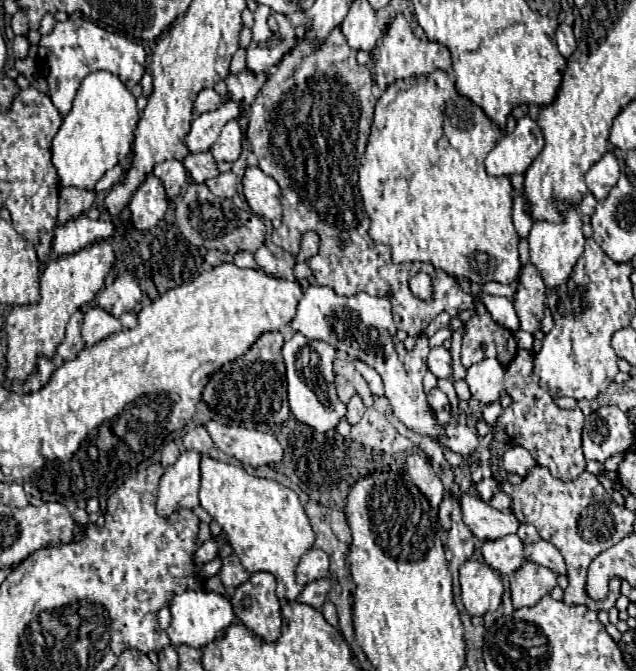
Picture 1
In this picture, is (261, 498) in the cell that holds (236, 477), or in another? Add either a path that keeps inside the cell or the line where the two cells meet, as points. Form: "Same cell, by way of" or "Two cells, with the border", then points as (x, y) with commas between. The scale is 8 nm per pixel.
Same cell, by way of (243, 499)

